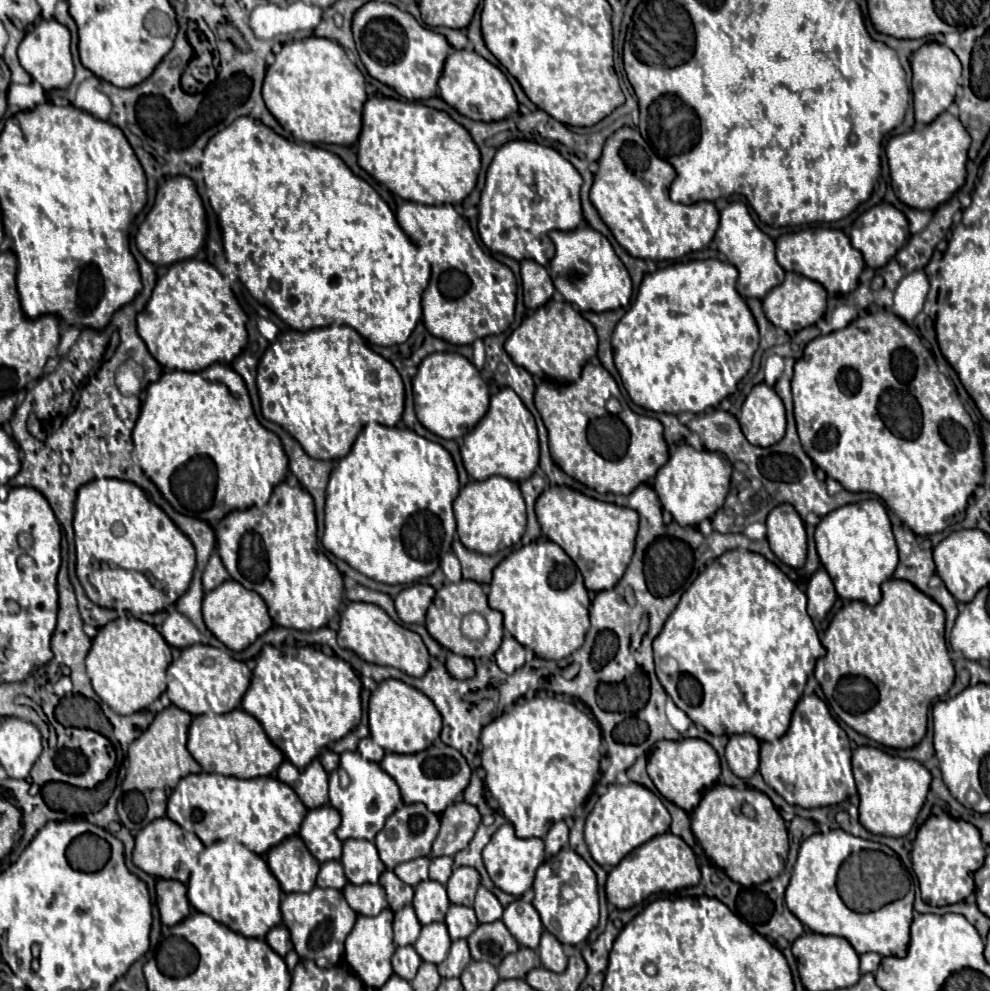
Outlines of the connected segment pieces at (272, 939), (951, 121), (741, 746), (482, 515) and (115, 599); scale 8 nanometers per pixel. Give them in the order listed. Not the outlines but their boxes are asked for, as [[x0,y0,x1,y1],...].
[[266,926,292,958],[886,112,970,210],[726,734,760,778],[454,476,526,554],[74,478,196,616]]

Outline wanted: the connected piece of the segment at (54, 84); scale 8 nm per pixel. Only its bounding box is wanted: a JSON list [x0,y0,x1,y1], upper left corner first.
[18,18,74,90]

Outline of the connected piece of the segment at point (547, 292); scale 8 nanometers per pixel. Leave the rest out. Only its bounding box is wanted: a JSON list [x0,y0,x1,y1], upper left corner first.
[522,260,554,310]

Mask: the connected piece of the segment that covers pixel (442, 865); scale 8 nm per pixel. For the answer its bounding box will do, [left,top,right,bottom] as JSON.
[430,856,452,884]

